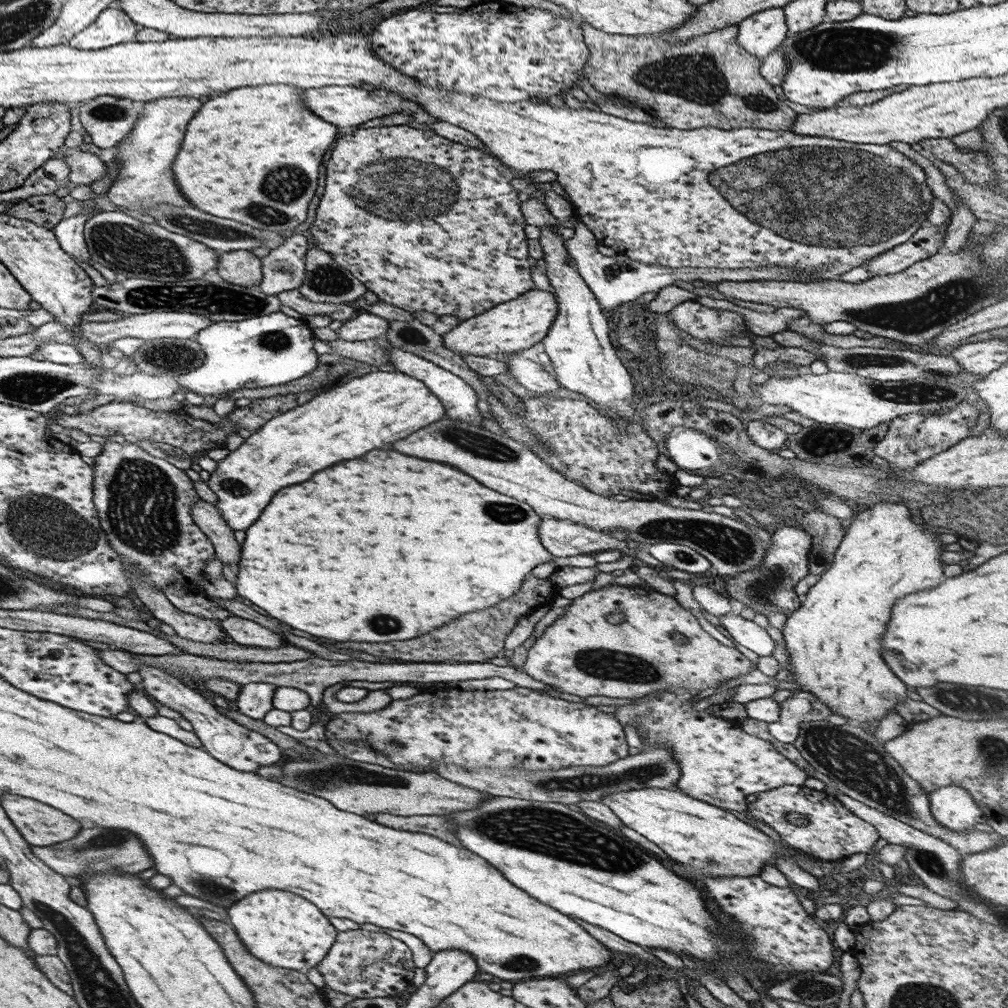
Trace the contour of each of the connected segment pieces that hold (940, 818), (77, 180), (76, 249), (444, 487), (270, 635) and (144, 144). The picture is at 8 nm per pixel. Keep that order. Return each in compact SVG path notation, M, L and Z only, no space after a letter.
M941 786L929 792L928 801L933 818L951 830L970 830L986 821L971 795L957 786Z
M59 148L63 149L65 161L69 165L67 179L76 186L89 186L93 181L101 179L105 173L105 163L98 156L89 152L81 152L78 148Z
M99 207L93 208L89 214L75 214L69 218L59 221L53 228L53 234L61 250L71 258L77 258L79 262L89 265L89 253L85 252L82 238L82 228L89 216L99 213Z
M373 450L363 454L357 460L347 460L333 464L321 472L315 472L303 484L295 484L289 488L281 488L271 502L265 506L261 516L255 520L251 528L245 530L245 540L241 542L239 564L235 572L235 590L241 598L249 600L257 608L263 608L271 618L307 632L311 636L329 638L335 642L389 642L389 640L409 640L413 636L431 632L433 628L449 622L451 618L492 607L513 594L519 584L530 574L535 566L553 560L553 557L539 542L537 538L538 523L541 517L525 502L515 500L511 496L501 496L493 492L473 478L427 460L417 460L411 456L403 456L393 450Z
M229 615L220 621L219 626L233 643L248 647L281 648L281 636L259 626L257 622Z
M174 96L143 103L133 128L122 142L114 146L116 148L114 158L117 159L119 168L113 184L109 184L110 188L106 193L109 202L139 213L159 203L187 206L187 200L183 200L181 192L177 192L175 182L167 174L171 174L169 172L171 158L179 150L183 128L187 120L193 116L193 112L199 108L199 102L200 99L189 96Z

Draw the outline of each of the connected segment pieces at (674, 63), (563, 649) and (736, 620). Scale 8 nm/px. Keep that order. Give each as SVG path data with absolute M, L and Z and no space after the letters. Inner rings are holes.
M581 20L581 36L588 49L583 73L593 90L609 97L635 99L636 106L648 112L651 117L661 120L667 127L696 129L713 127L721 130L733 128L757 128L757 130L787 130L795 115L775 96L769 82L759 74L760 61L735 45L737 25L727 24L713 32L693 36L679 45L661 45L661 40L649 35L618 35L603 32Z
M599 586L571 600L565 612L545 628L542 635L527 649L523 667L519 670L529 678L573 696L607 696L607 698L642 697L669 687L705 689L725 686L730 680L751 669L751 660L712 638L697 623L697 619L677 603L673 596L639 586ZM621 612L623 620L609 624L606 616Z
M728 613L718 618L722 631L731 641L754 652L758 657L771 654L775 642L767 635L765 629L760 628L755 622L743 620L740 615L730 616Z

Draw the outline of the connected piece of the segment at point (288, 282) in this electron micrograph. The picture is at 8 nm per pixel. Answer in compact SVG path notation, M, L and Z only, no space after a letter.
M296 233L286 237L283 244L277 245L277 248L269 249L267 255L261 257L261 282L258 282L259 292L273 295L285 290L297 289L301 285L305 276L305 251L310 247L309 239L306 233Z

